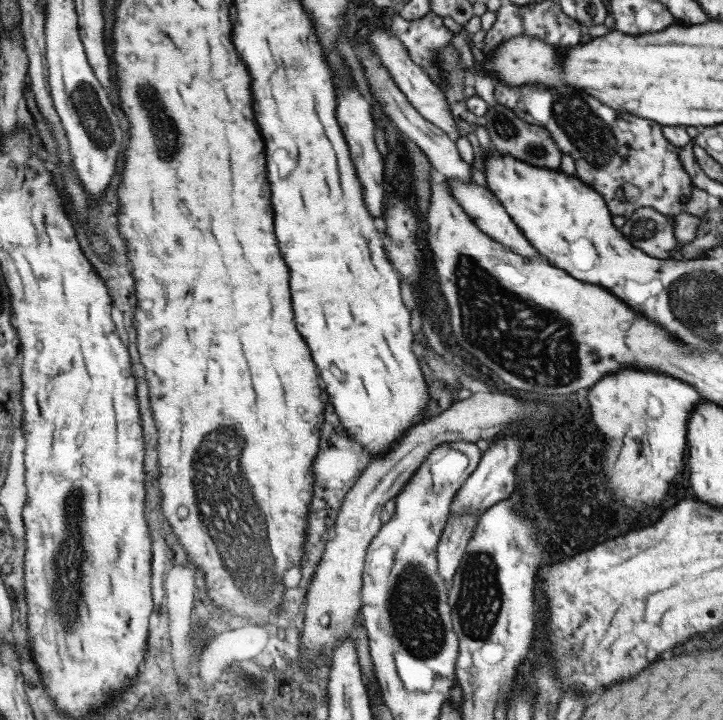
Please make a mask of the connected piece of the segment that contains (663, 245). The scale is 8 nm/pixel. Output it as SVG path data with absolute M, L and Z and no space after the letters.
M654 208L634 209L634 213L626 216L624 226L619 229L630 244L643 250L648 256L668 259L678 249L668 216L660 214Z

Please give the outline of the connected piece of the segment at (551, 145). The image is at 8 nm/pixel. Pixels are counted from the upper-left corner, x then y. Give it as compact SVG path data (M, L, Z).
M498 104L498 106L489 107L488 112L482 117L484 127L490 135L493 148L500 153L508 153L512 157L521 160L524 163L534 165L535 167L546 167L559 170L561 165L561 152L556 145L551 133L546 128L538 127L534 124L528 124L518 115L512 112L512 109Z

